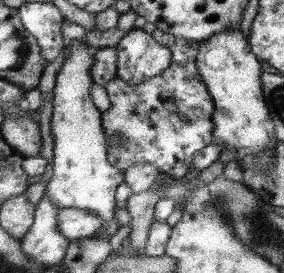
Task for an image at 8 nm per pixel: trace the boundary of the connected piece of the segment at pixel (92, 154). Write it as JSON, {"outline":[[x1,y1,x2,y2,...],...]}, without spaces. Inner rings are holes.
{"outline":[[87,37,79,40,65,40,65,57,62,67,57,73,57,81,53,90,53,113,51,118,51,128,53,132,53,142,55,143,55,157,53,158,53,176,45,186,46,194,51,198,51,202,61,209,79,208,95,212,101,220,103,227,107,226,113,216,115,216,115,189,124,182,124,174,113,164,109,163,106,148,106,137,102,127,102,113,99,111,91,98,90,69,95,61,95,48,91,48]]}

